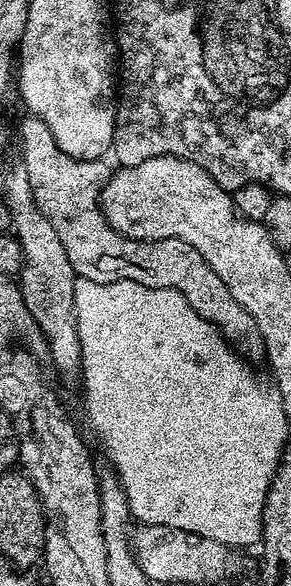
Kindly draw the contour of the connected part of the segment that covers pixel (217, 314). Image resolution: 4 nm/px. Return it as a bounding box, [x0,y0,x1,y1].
[17,114,261,349]

